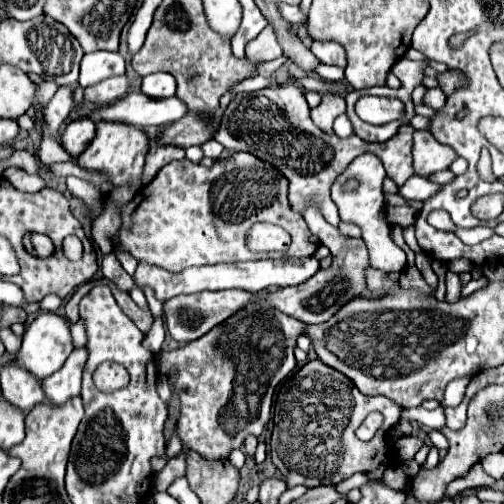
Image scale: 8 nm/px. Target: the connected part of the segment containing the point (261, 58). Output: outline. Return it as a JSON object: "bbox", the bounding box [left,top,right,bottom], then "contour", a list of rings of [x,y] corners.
{"bbox":[245,26,283,64],"contour":[[[267,26],[257,38],[253,38],[245,46],[245,52],[247,52],[247,60],[251,60],[253,64],[269,62],[283,55],[283,50],[271,30],[271,26]]]}

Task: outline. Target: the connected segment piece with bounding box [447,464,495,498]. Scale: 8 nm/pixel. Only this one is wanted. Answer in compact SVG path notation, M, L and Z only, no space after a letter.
M475 464L469 472L467 472L467 476L463 476L463 478L459 478L459 480L455 480L455 482L451 482L449 486L447 486L447 496L457 496L459 492L463 492L463 490L467 490L467 488L483 488L483 486L495 486L495 478L491 478L483 468L481 468L481 464Z

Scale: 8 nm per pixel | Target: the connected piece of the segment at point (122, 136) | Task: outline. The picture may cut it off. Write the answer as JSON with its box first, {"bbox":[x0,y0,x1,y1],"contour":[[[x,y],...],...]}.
{"bbox":[77,126,149,186],"contour":[[[97,126],[95,142],[91,142],[85,148],[85,152],[77,158],[77,164],[85,170],[105,174],[107,182],[119,186],[127,180],[141,176],[147,150],[149,150],[149,140],[143,134],[143,130],[131,130],[131,126]]]}

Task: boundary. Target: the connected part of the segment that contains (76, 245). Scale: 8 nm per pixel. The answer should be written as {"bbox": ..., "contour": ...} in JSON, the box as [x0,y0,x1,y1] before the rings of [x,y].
{"bbox":[65,236,83,260],"contour":[[[69,236],[69,238],[65,240],[65,254],[67,254],[69,258],[73,258],[73,260],[79,260],[79,258],[81,258],[81,252],[83,252],[81,242],[79,242],[75,236]]]}

